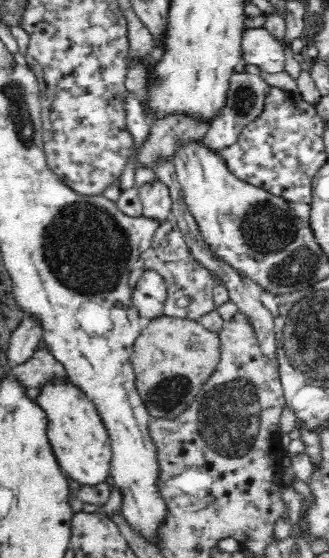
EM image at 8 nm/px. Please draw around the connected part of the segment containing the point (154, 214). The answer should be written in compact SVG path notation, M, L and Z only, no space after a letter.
M152 181L139 187L139 197L142 205L142 217L158 223L158 226L172 219L172 199L170 189L160 181Z

